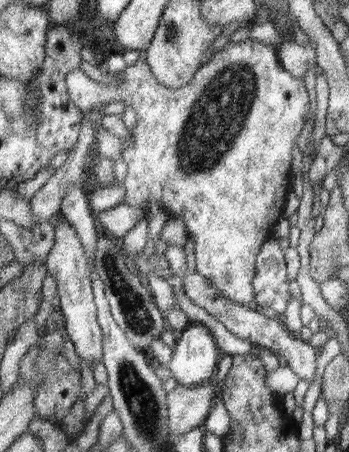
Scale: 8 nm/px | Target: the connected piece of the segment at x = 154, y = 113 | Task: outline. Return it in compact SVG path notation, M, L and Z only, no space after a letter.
M247 39L242 42L228 42L221 50L215 51L212 58L197 71L192 82L187 85L173 89L161 83L156 74L152 72L147 61L139 61L135 65L127 66L127 69L121 73L121 78L117 81L103 84L95 82L83 69L75 68L69 72L69 76L65 79L67 83L67 91L71 101L77 104L77 107L87 113L91 108L101 103L125 102L126 105L132 107L136 111L137 123L135 128L129 132L127 142L122 144L121 157L128 163L129 172L125 176L123 182L119 182L114 178L113 165L115 160L113 158L95 158L91 169L96 180L101 183L102 187L111 187L111 185L121 185L125 189L125 203L127 205L139 205L139 209L145 213L149 209L153 201L158 203L161 208L169 213L168 215L177 215L181 217L186 223L190 238L194 241L195 247L195 261L196 271L204 275L217 289L223 291L229 299L233 299L239 305L247 306L251 301L256 301L256 289L254 287L254 280L257 275L257 258L260 255L261 249L272 236L273 226L277 225L279 217L283 217L283 209L287 201L287 193L291 190L290 178L291 161L293 161L293 145L295 145L297 137L301 135L303 127L305 127L306 115L309 111L309 103L311 103L311 93L305 87L303 78L295 77L289 70L286 70L281 65L280 57L278 56L278 49L276 46L255 41L255 39Z

